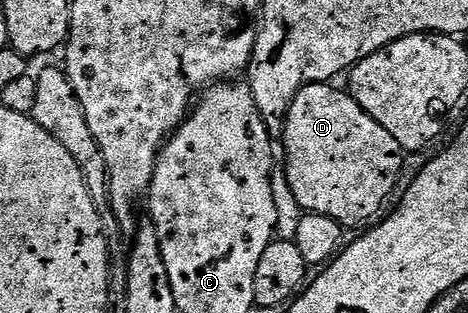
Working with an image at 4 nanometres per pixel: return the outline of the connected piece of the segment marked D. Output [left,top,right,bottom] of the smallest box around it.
[280,83,404,224]

